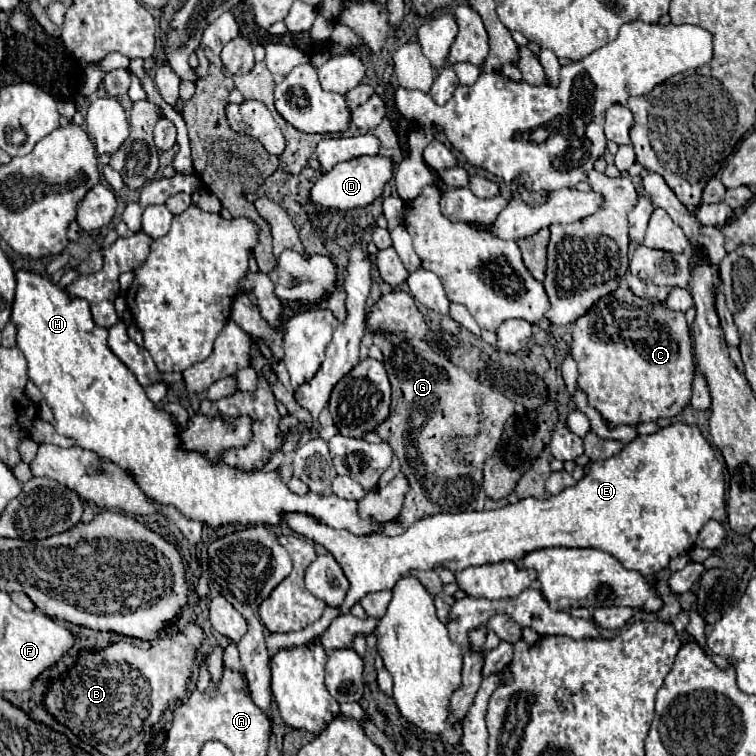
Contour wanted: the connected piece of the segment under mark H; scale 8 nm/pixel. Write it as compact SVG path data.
M17 271L17 291L11 321L19 327L17 347L23 351L29 363L29 379L39 387L45 401L49 403L55 415L55 429L59 435L75 439L75 445L81 449L93 451L97 457L115 463L127 471L141 491L161 503L173 505L187 519L201 521L209 527L221 525L267 525L277 527L283 523L285 513L305 513L319 523L325 523L333 529L347 529L353 535L371 535L381 529L381 523L373 517L361 517L357 511L357 501L341 499L337 495L317 495L313 491L305 495L295 495L287 483L283 483L279 471L241 471L229 467L223 461L211 461L199 451L187 451L181 447L181 425L173 423L171 413L159 409L139 385L135 375L109 351L107 347L107 329L101 329L93 323L89 303L83 299L69 299L69 295L51 283L43 275L31 271Z

